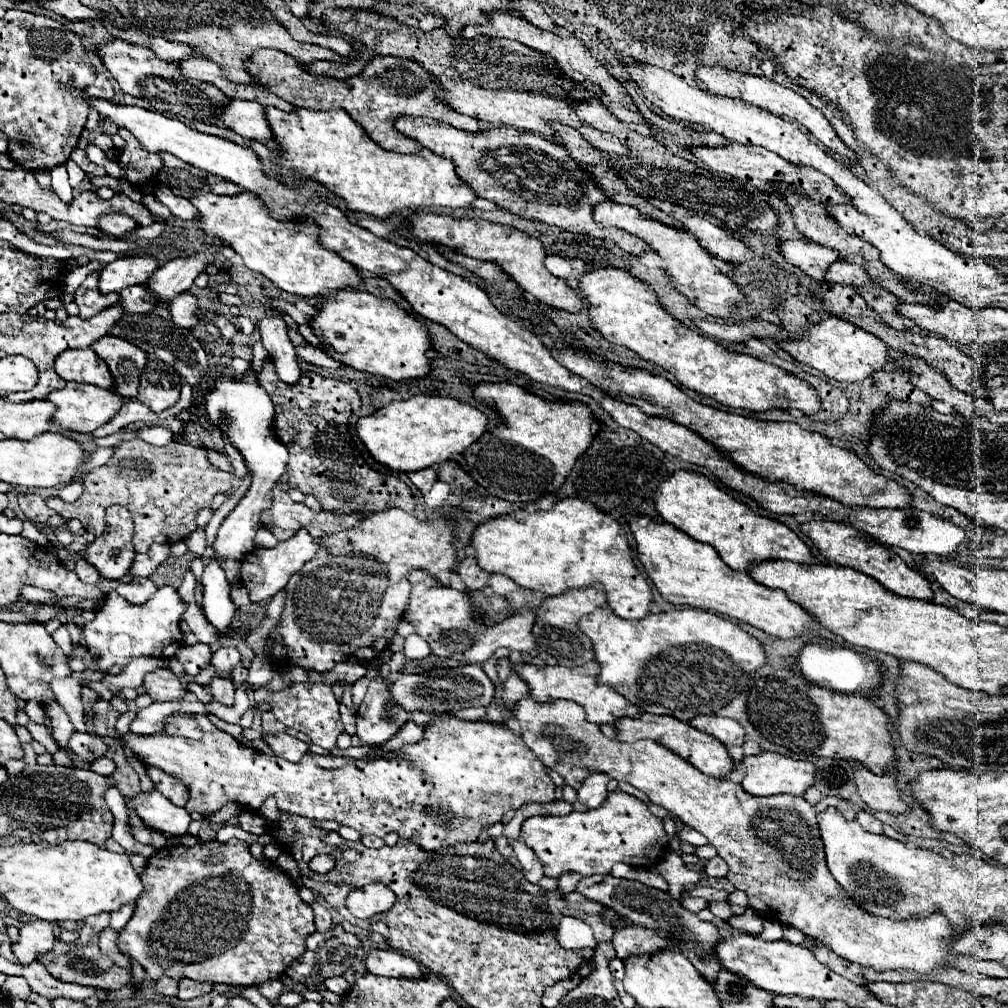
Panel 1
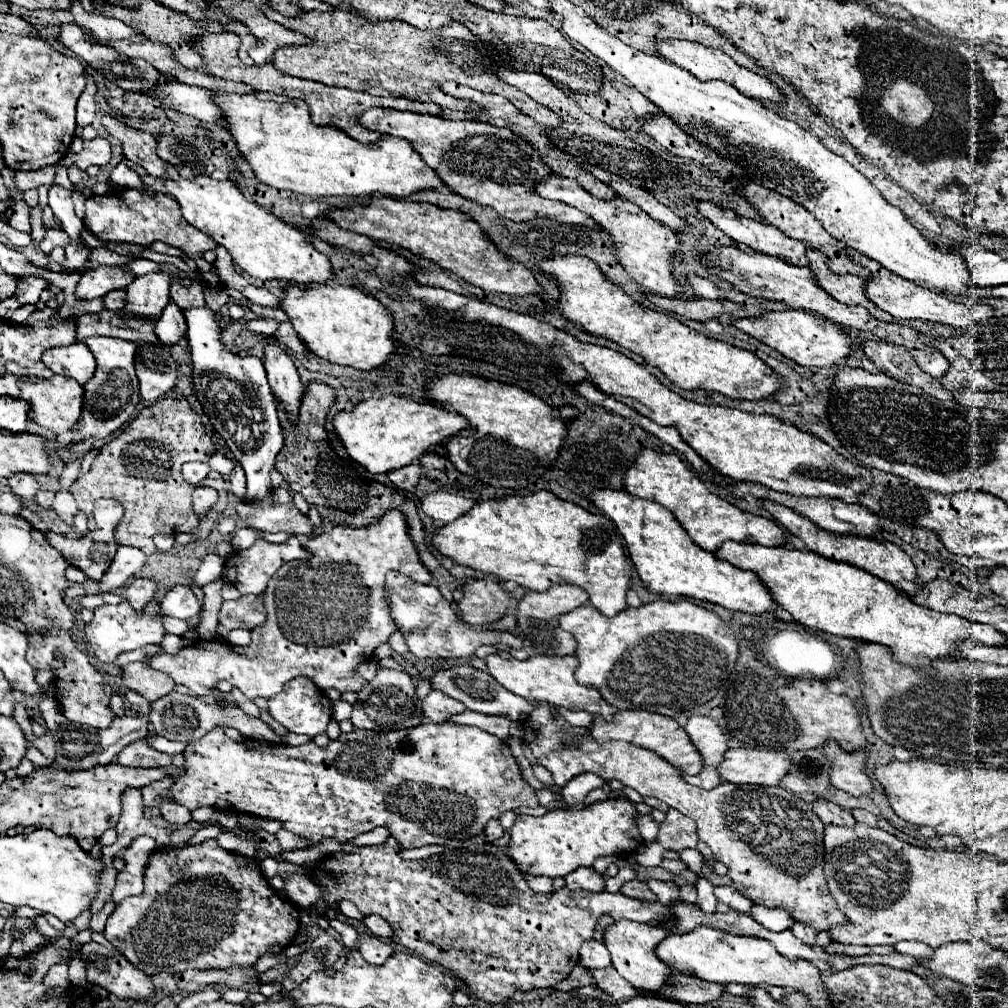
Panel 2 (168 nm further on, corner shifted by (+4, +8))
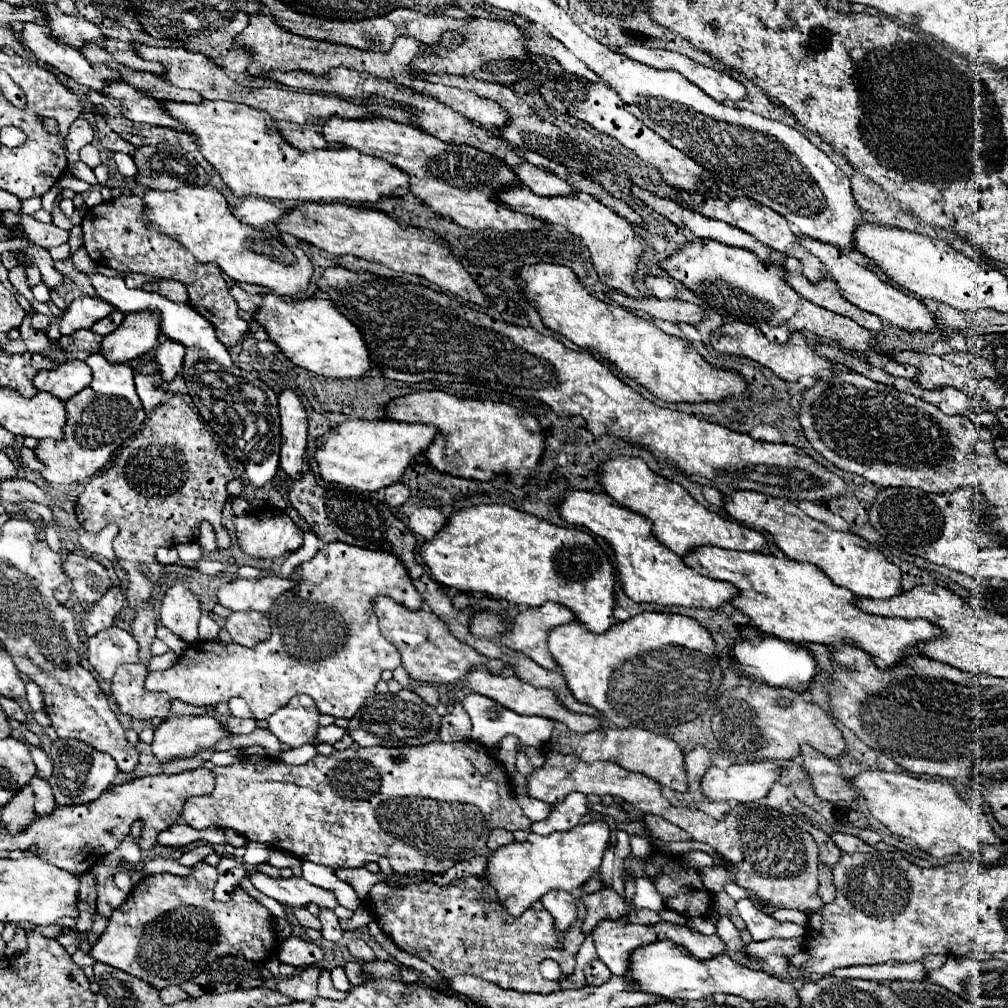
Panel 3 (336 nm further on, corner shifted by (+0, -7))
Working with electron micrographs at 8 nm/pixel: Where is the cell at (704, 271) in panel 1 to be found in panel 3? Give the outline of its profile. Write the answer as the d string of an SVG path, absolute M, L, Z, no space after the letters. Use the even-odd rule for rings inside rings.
M516 184L512 188L504 188L502 192L498 192L498 200L516 212L540 218L552 226L564 226L568 232L580 236L590 252L594 270L598 272L600 280L606 286L620 290L628 296L638 294L638 290L634 286L634 280L636 280L634 270L636 270L638 258L646 250L646 244L634 232L634 228L628 220L620 218L610 208L606 208L604 204L600 204L598 200L594 200L592 196L582 194L582 192L580 194L576 192L570 196L536 196L528 186Z

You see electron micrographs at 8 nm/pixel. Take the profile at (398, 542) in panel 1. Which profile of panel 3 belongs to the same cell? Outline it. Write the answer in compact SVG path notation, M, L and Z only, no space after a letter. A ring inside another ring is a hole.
M344 542L326 544L312 560L300 564L294 570L292 580L296 580L296 586L278 596L270 608L272 632L268 640L262 640L262 644L256 644L252 648L244 648L236 642L224 644L220 640L194 642L172 668L150 672L146 678L146 688L152 692L166 692L170 700L182 700L194 706L220 704L228 702L234 696L240 696L246 700L246 704L254 712L254 718L258 720L268 718L278 708L286 706L292 696L308 694L316 702L320 714L350 720L350 716L354 716L362 708L364 700L374 694L380 674L384 670L396 670L400 666L398 650L380 634L378 620L372 610L374 598L384 594L394 598L396 602L404 602L404 606L408 606L410 610L418 610L422 596L414 588L406 568L396 556L388 552L364 550Z

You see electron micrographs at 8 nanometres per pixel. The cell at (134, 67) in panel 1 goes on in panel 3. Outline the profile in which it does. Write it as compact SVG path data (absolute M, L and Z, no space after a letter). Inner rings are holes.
M28 22L28 24L22 26L22 30L16 32L16 38L18 38L40 62L44 62L44 64L48 64L48 66L60 70L62 74L70 76L70 78L72 78L74 82L78 82L78 84L84 84L84 86L88 86L88 88L94 88L94 90L102 92L102 88L106 90L110 82L120 80L120 74L118 74L118 72L114 72L114 70L110 70L110 68L106 68L106 66L90 64L90 62L82 56L82 52L78 52L76 48L72 48L72 46L68 46L68 44L62 44L62 42L54 40L54 38L50 36L50 30L48 30L46 26L38 26L38 24L30 24L30 22Z

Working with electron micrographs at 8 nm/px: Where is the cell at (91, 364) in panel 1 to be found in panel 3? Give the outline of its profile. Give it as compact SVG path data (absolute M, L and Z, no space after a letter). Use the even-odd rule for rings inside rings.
M74 360L64 362L54 370L38 372L34 378L34 388L40 392L50 392L58 400L68 400L74 394L78 394L84 386L88 386L92 380L92 370L86 366L86 362Z

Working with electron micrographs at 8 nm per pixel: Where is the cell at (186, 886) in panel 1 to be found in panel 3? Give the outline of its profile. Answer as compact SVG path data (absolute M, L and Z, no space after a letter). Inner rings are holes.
M200 862L194 866L194 874L182 878L174 874L152 874L136 884L124 904L116 908L108 920L106 930L100 934L96 944L90 948L90 956L96 962L114 966L122 972L130 972L136 978L148 980L148 984L162 990L164 986L184 984L200 974L212 960L224 954L242 954L250 962L264 962L274 954L278 942L272 932L272 914L258 900L248 896L242 888L236 888L228 902L214 902L214 886L218 872L216 868Z

